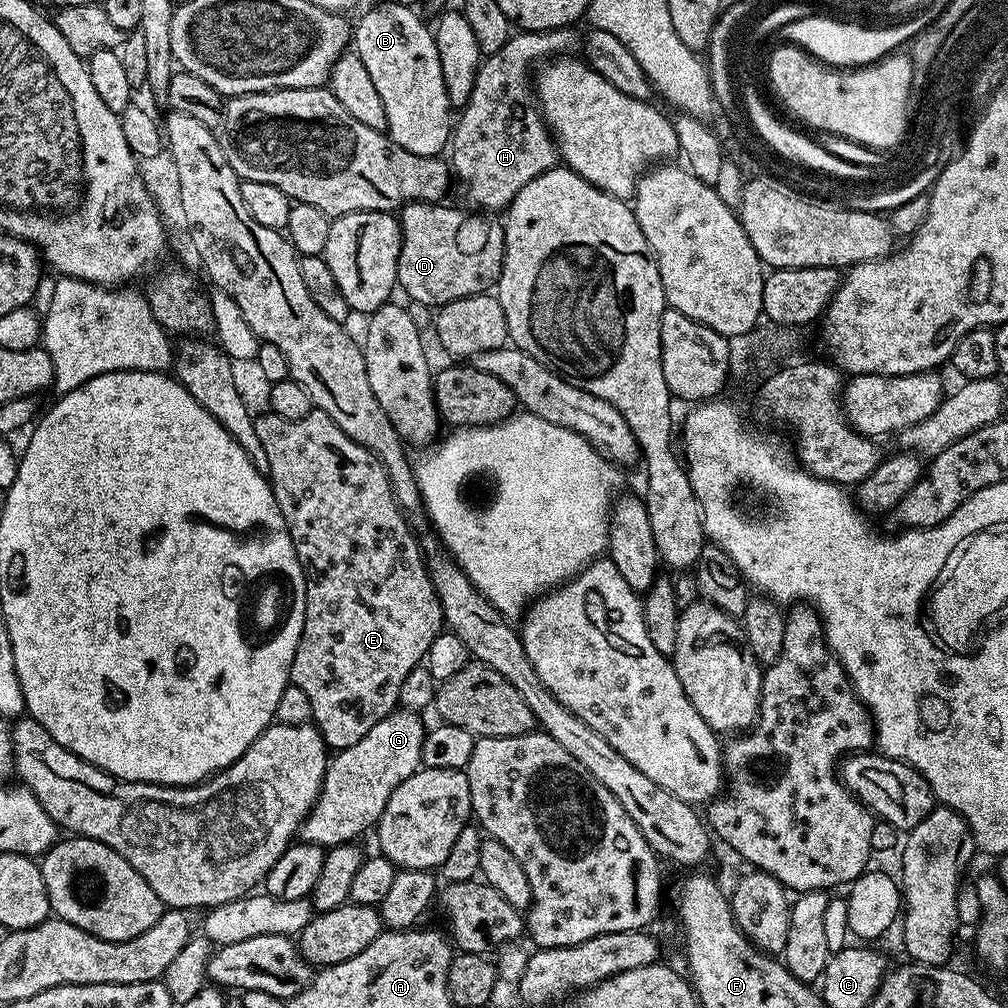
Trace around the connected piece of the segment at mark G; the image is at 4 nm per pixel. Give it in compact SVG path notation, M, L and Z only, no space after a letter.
M393 710L389 716L382 718L362 742L354 742L354 746L339 749L329 759L328 769L324 775L324 781L320 787L320 797L316 804L308 811L308 816L300 826L299 835L309 844L318 844L327 850L336 844L347 844L359 841L364 831L375 829L380 821L382 810L386 810L386 802L390 802L390 794L406 782L415 772L419 772L422 765L422 742L426 731L426 724L423 724L421 717L414 712Z

